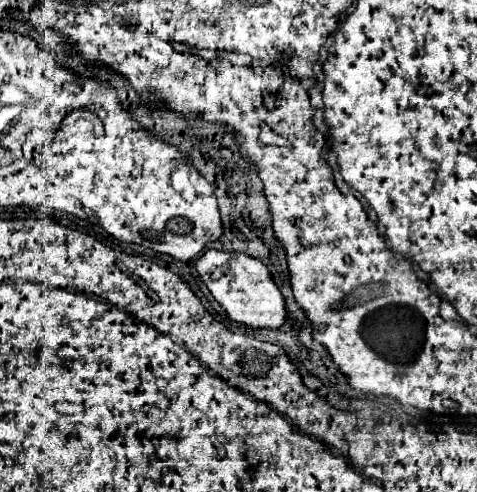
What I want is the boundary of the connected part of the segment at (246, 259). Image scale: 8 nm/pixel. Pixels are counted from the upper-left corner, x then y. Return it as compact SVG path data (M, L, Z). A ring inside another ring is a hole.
M209 249L195 262L195 269L232 321L268 329L278 329L284 325L288 315L284 295L274 283L268 267L260 259L254 259L244 253Z

